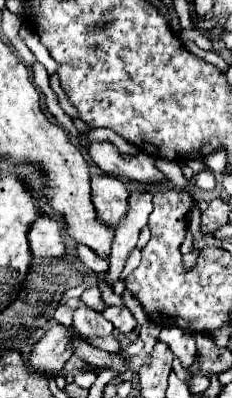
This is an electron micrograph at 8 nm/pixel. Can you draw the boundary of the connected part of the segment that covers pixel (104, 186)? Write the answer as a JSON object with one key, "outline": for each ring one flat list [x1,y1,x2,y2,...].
{"outline":[[107,175,91,177,91,199,97,219,113,229,119,227,129,211,129,191,125,183]]}

